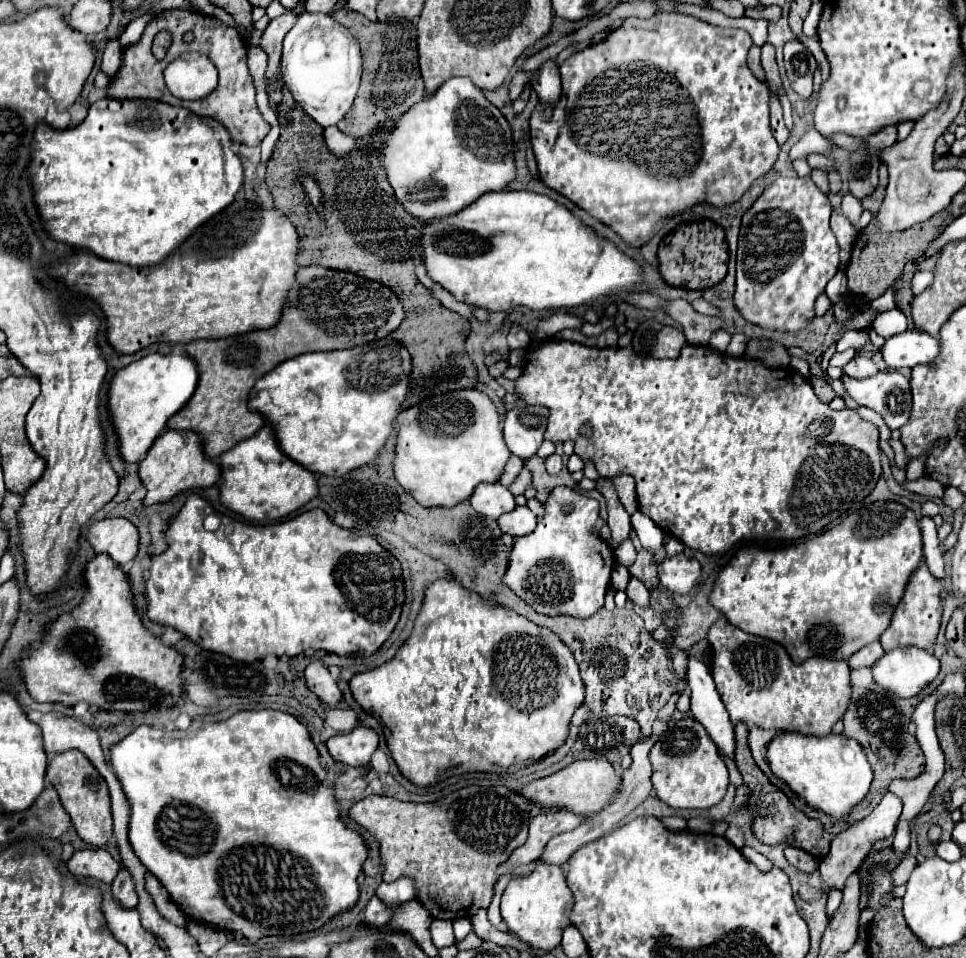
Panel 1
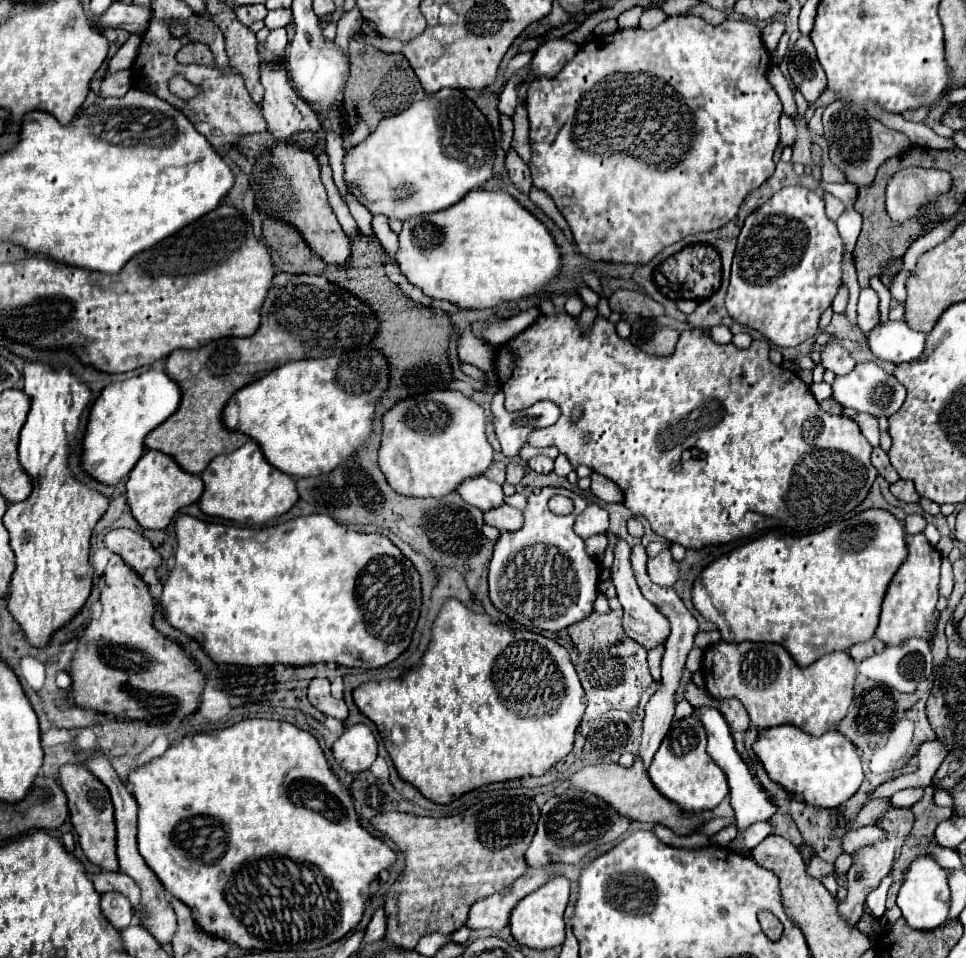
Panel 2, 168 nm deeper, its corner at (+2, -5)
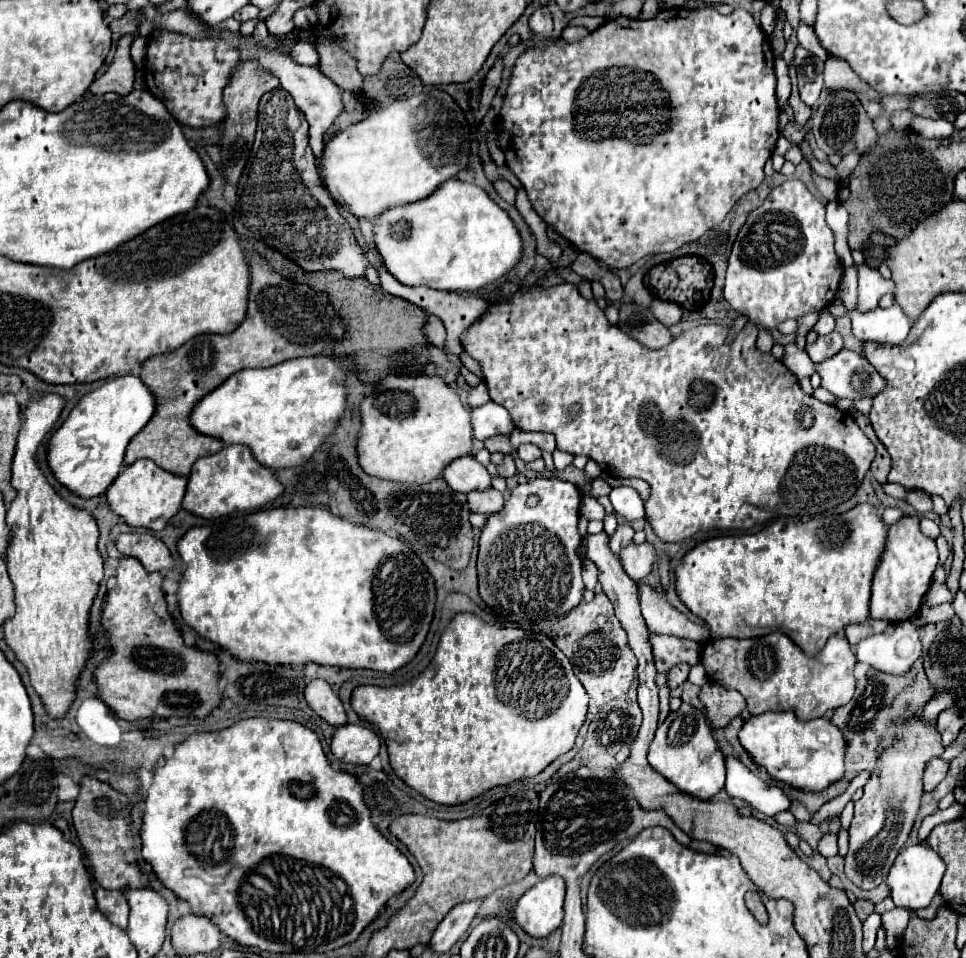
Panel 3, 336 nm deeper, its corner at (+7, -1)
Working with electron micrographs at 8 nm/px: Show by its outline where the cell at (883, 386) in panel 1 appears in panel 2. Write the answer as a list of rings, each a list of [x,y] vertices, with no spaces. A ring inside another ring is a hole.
[[[859,362],[849,374],[835,376],[833,384],[833,400],[837,400],[843,408],[853,408],[857,412],[867,412],[871,416],[891,416],[905,402],[905,386],[897,382],[893,374],[887,374],[875,362]]]

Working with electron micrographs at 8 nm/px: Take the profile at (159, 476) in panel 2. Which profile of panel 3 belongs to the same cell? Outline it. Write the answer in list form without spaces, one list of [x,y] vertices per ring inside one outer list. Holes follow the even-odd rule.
[[[136,460],[126,464],[124,470],[118,474],[114,484],[108,488],[106,498],[110,508],[126,520],[128,526],[142,526],[150,530],[162,530],[166,522],[180,510],[184,494],[186,494],[188,478],[176,476],[160,468],[154,460]]]

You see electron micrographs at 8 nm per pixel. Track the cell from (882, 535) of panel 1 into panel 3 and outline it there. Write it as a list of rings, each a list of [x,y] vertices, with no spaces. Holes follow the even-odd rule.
[[[858,504],[854,506],[852,510],[844,512],[844,514],[838,514],[838,516],[830,516],[830,518],[813,518],[807,522],[794,521],[792,519],[779,519],[772,522],[770,526],[766,526],[764,530],[756,532],[756,534],[742,534],[742,536],[718,536],[718,538],[712,538],[712,540],[706,540],[702,544],[698,544],[694,550],[690,550],[682,562],[678,564],[676,568],[676,590],[678,590],[678,596],[680,600],[698,616],[702,618],[710,630],[712,630],[712,638],[746,638],[746,636],[760,636],[760,632],[748,632],[750,628],[760,628],[760,630],[778,630],[778,632],[784,632],[796,646],[800,646],[800,650],[808,656],[814,656],[818,654],[826,640],[844,630],[846,626],[850,624],[856,624],[856,622],[866,622],[866,618],[870,616],[868,610],[870,610],[870,590],[872,590],[872,578],[874,578],[874,572],[878,568],[878,562],[880,562],[880,556],[884,554],[884,548],[886,548],[886,538],[888,538],[888,526],[884,524],[882,516],[876,512],[874,506],[870,504]]]

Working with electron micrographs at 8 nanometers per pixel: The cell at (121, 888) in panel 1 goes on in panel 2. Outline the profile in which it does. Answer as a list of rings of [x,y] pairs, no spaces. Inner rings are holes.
[[[107,892],[107,894],[103,894],[101,896],[101,910],[103,910],[105,918],[117,930],[125,930],[133,922],[131,904],[127,902],[127,898],[123,898],[123,894],[119,896],[119,892]]]

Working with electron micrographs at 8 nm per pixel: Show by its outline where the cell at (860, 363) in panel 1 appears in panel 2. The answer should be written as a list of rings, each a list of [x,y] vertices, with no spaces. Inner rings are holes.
[[[829,342],[821,350],[821,364],[825,370],[831,370],[831,372],[843,376],[855,366],[855,360],[851,358],[851,354],[841,344]]]

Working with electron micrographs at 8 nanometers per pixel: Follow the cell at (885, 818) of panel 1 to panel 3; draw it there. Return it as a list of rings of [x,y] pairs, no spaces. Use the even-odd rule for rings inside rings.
[[[942,758],[930,760],[924,770],[924,792],[932,792],[938,786],[938,782],[946,776],[946,772],[948,772],[948,760]]]

